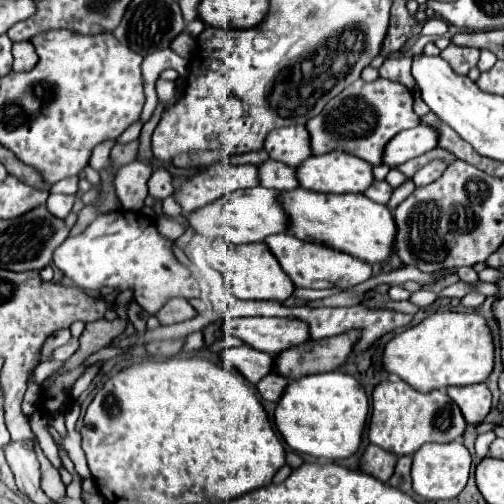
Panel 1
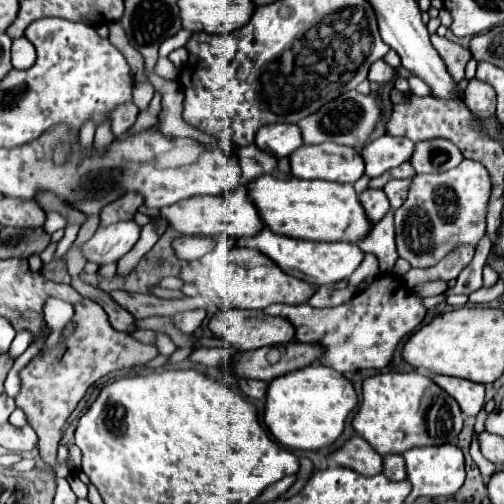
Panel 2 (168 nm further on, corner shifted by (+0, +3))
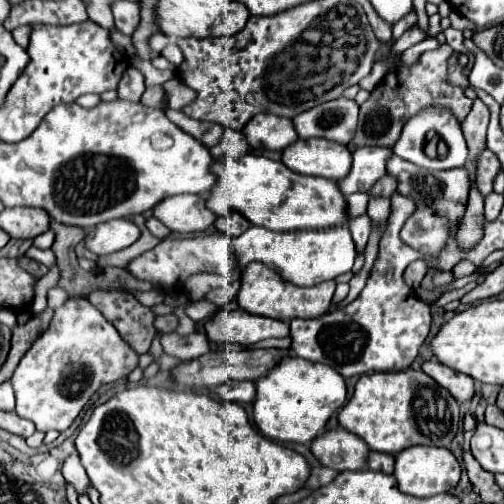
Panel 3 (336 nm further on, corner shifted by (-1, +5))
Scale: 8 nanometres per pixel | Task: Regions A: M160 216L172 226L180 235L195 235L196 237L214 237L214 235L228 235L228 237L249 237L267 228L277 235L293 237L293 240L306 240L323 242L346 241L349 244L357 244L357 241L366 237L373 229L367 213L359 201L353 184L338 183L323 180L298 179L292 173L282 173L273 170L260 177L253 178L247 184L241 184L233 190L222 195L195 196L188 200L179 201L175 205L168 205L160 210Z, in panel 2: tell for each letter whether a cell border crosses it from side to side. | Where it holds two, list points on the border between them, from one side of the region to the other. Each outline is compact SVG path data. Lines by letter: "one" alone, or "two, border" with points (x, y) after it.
A: two, border (245, 184), (248, 198), (265, 227)

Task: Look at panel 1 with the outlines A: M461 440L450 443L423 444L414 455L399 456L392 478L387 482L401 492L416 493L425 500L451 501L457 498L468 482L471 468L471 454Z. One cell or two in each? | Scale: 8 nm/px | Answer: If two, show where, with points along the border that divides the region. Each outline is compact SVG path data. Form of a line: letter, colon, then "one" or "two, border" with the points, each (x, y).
A: two, border (413, 455), (410, 466), (413, 492)

